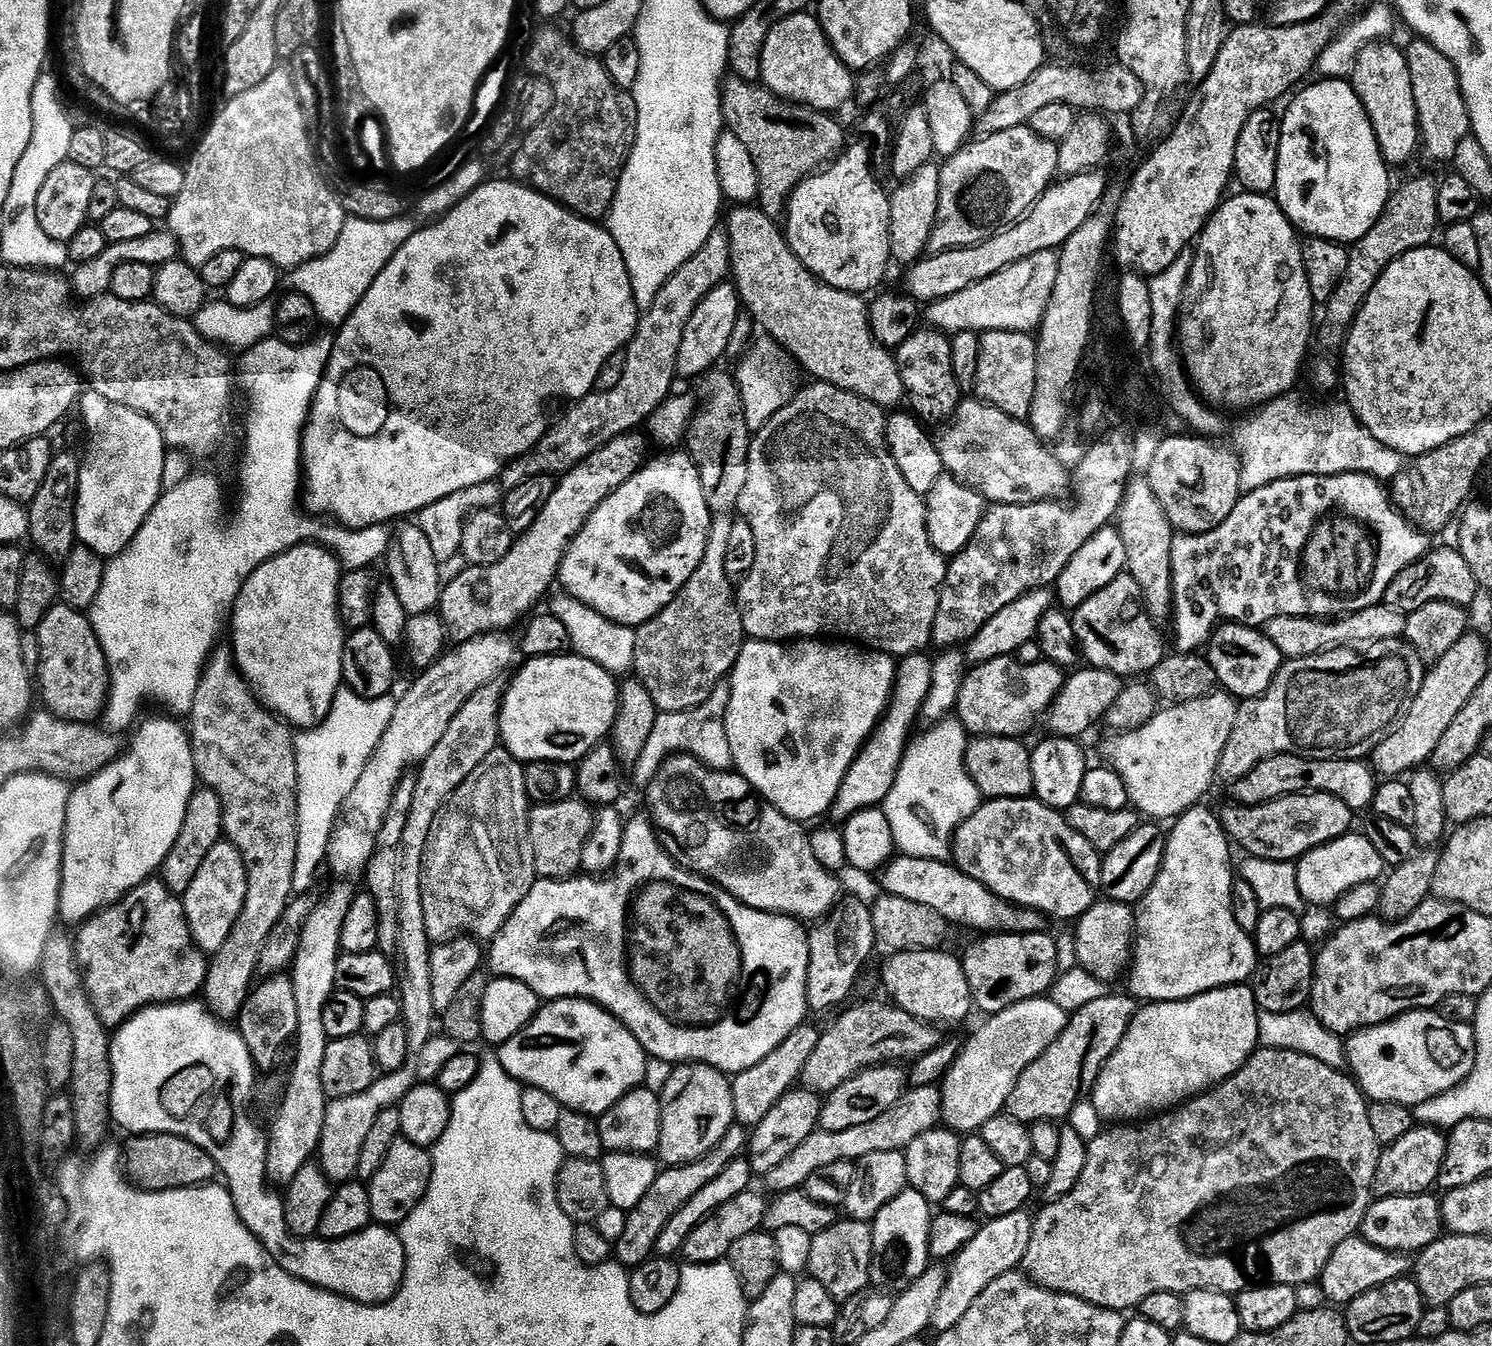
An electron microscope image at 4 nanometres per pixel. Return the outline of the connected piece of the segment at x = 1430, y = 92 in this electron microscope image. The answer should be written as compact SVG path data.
M1419 38L1413 41L1408 48L1406 62L1410 66L1414 106L1418 110L1422 152L1425 152L1434 163L1447 165L1454 158L1462 138L1469 136L1472 131L1470 114L1454 62L1450 62L1450 58L1446 58L1446 54L1442 54L1442 50L1438 50L1430 41Z

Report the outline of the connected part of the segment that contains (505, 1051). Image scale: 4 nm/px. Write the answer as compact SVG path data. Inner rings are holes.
M554 1000L545 1003L536 1017L514 1038L499 1045L498 1059L508 1075L520 1081L521 1085L538 1090L546 1090L559 1102L561 1109L569 1112L581 1112L593 1118L599 1118L610 1106L619 1102L632 1088L641 1087L648 1076L650 1057L644 1048L630 1034L630 1030L616 1017L593 1004L591 1000Z

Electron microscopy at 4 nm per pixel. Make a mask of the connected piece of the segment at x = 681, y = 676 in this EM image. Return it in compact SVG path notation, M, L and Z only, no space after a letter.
M709 546L706 554L702 554L698 570L694 570L683 590L653 620L636 629L632 663L634 676L642 682L642 686L646 686L646 690L650 690L650 698L654 698L660 712L688 712L706 702L717 684L731 673L740 648L746 643L740 607L736 604L733 581L726 574L725 560L723 546Z

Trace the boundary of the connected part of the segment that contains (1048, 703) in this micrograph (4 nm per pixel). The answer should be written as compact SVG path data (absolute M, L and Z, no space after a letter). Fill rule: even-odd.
M1010 656L994 658L985 664L975 665L965 675L960 684L960 693L956 699L955 715L960 715L960 724L966 731L972 732L973 737L978 736L1014 736L1023 737L1036 724L1036 719L1043 717L1051 709L1056 695L1062 690L1066 679L1065 669L1058 664L1052 664L1041 659L1038 664L1023 664Z

